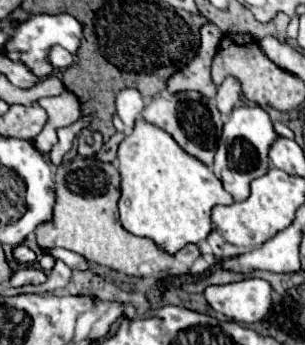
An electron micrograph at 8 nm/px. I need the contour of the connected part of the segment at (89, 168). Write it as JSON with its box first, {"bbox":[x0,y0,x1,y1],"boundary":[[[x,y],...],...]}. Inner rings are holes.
{"bbox":[36,157,200,277],"boundary":[[[76,157],[74,161],[60,165],[56,171],[56,205],[54,215],[48,223],[36,227],[38,245],[64,247],[88,261],[110,267],[126,275],[138,275],[138,267],[148,263],[154,271],[154,277],[182,275],[192,263],[200,257],[198,245],[190,243],[180,249],[176,255],[166,253],[148,237],[136,237],[120,225],[118,201],[120,198],[120,173],[112,163],[104,163],[96,157]]]}

